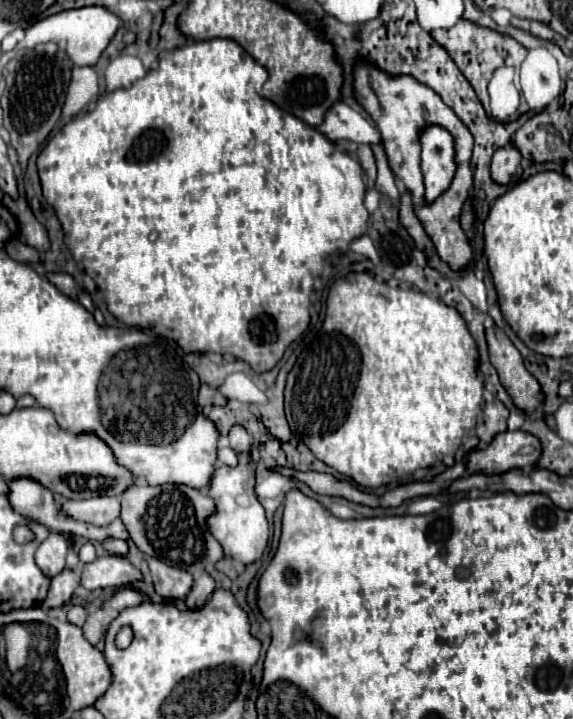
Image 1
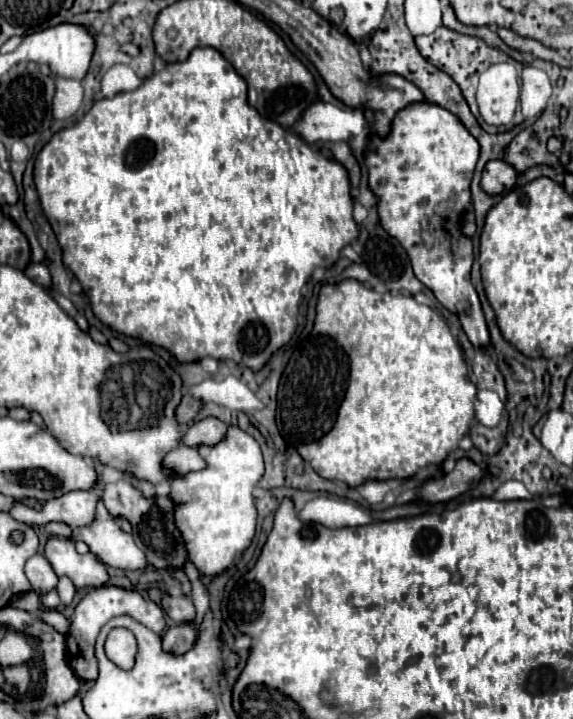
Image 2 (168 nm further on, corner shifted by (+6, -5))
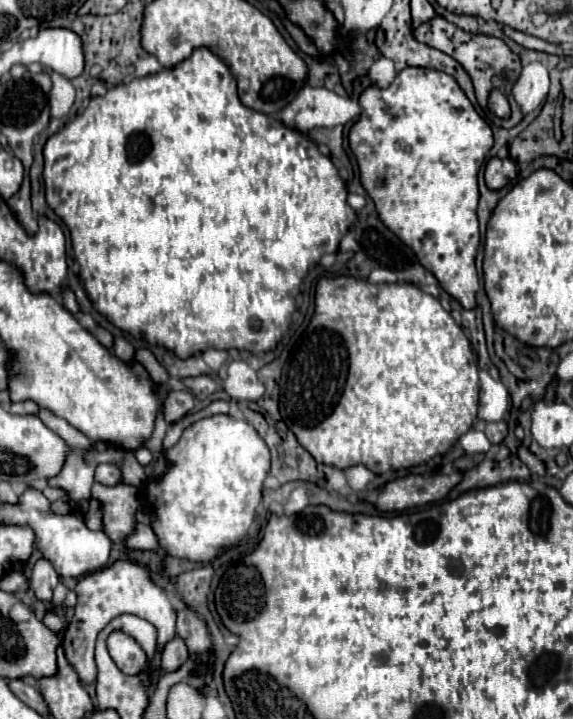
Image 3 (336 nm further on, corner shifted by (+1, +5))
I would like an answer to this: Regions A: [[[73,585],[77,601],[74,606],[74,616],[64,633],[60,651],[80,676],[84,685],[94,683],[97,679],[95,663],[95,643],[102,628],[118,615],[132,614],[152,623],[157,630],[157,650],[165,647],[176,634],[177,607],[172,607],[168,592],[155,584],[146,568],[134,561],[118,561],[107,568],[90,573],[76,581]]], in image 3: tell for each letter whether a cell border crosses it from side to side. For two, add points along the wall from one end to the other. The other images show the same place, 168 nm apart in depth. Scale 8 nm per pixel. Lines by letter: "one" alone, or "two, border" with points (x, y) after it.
A: one

